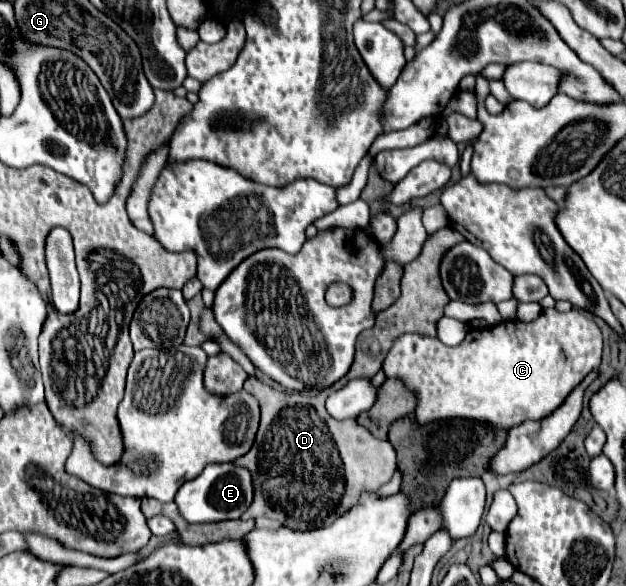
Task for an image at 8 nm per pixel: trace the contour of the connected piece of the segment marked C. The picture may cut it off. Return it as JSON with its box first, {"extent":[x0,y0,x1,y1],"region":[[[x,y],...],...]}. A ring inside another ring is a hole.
{"extent":[381,309,601,431],"region":[[[545,309],[545,313],[531,323],[503,321],[491,329],[473,329],[457,347],[447,347],[435,337],[405,333],[395,339],[381,369],[385,371],[385,377],[403,381],[409,393],[417,397],[417,425],[441,419],[471,419],[487,423],[491,429],[499,427],[509,431],[513,425],[521,425],[523,421],[541,421],[541,417],[549,417],[567,399],[567,395],[599,367],[601,351],[601,331],[581,311],[571,309],[567,313],[557,313],[555,309]]]}

